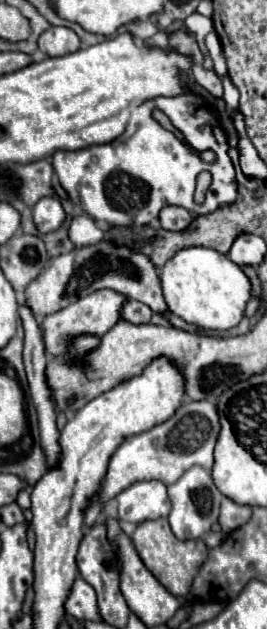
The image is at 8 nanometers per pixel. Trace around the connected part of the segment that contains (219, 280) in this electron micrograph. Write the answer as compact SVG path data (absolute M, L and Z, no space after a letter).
M204 246L178 250L162 266L160 284L168 310L202 330L228 330L238 326L250 300L250 280L240 266L228 256Z

